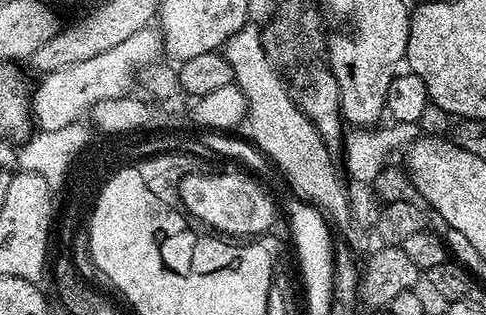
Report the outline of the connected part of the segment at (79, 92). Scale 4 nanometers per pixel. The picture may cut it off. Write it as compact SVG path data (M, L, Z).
M149 27L130 35L122 43L110 47L110 51L102 51L102 55L94 55L94 59L85 59L83 63L70 63L70 67L62 67L53 73L45 73L39 78L40 86L30 93L30 117L40 131L54 132L62 127L79 122L88 115L99 100L127 97L133 92L137 72L159 62L162 57L162 38L159 28Z

